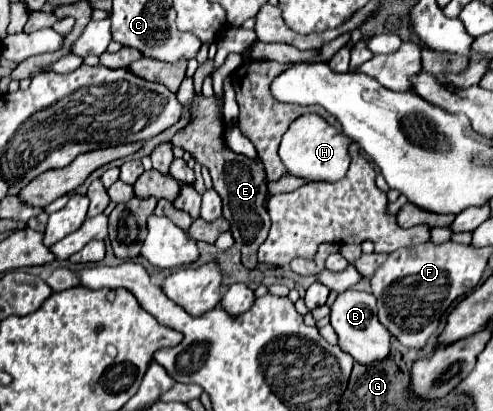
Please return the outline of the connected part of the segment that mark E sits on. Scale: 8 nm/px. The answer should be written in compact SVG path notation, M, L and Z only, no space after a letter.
M194 93L192 103L190 103L190 123L174 135L172 143L176 147L190 151L200 165L206 165L210 169L214 189L220 193L222 203L224 203L224 217L230 223L230 231L234 235L236 245L242 249L242 263L248 269L254 269L258 263L256 251L268 237L268 229L270 229L270 217L266 211L266 199L268 199L266 169L262 167L262 161L258 157L248 159L228 149L224 141L222 109L224 109L222 97L216 97L216 95L206 97L202 93Z

